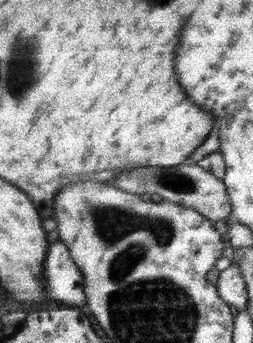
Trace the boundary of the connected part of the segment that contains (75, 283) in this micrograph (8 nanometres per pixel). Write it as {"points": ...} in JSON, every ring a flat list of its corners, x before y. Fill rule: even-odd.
{"points":[[58,241,48,244,41,267,48,300,60,301,70,307,86,305,84,277,73,263,64,243]]}

